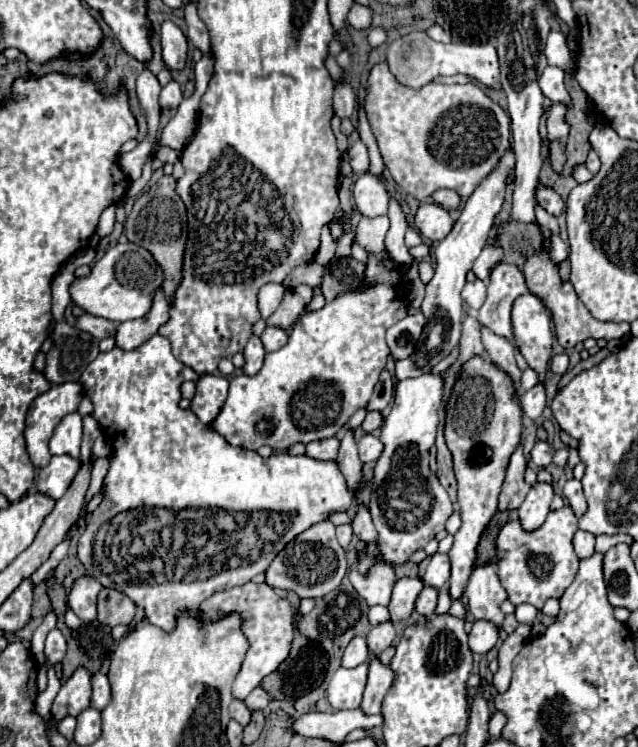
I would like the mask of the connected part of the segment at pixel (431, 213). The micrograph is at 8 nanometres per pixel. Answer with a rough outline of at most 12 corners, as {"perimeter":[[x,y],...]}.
{"perimeter":[[438,203],[420,205],[422,237],[442,241],[452,231],[450,213]]}

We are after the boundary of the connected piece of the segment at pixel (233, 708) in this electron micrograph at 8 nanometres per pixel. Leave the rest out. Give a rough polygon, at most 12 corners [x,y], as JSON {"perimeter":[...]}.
{"perimeter":[[244,701],[230,703],[230,715],[242,727],[250,723],[250,711]]}

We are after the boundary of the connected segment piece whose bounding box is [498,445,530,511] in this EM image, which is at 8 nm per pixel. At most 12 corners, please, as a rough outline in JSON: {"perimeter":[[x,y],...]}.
{"perimeter":[[520,445],[510,459],[500,511],[518,509],[528,495]]}

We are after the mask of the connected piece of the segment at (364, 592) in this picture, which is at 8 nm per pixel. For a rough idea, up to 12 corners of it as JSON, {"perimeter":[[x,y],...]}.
{"perimeter":[[390,563],[366,577],[352,565],[350,583],[368,607],[388,605],[394,581]]}

